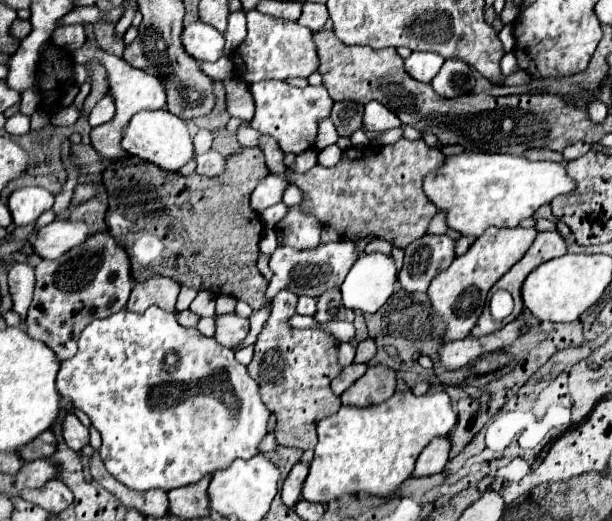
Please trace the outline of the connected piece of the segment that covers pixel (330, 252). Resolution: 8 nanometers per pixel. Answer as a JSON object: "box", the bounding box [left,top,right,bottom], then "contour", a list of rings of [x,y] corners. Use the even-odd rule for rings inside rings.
{"box":[237,241,361,349],"contour":[[[333,241],[333,243],[321,243],[319,245],[319,251],[313,251],[311,255],[307,255],[305,251],[295,251],[295,249],[289,249],[289,247],[277,247],[275,253],[271,255],[271,271],[273,271],[273,279],[265,291],[265,303],[261,309],[253,311],[251,317],[249,317],[249,323],[251,323],[251,331],[249,331],[249,337],[245,339],[245,343],[241,343],[237,349],[241,347],[247,347],[251,343],[255,343],[261,327],[265,325],[269,313],[271,313],[271,299],[279,293],[279,289],[283,287],[291,287],[297,295],[309,295],[309,297],[319,297],[323,295],[325,291],[329,289],[335,289],[335,287],[341,287],[347,271],[353,267],[353,263],[361,257],[361,253],[357,251],[355,243],[353,241]]]}

